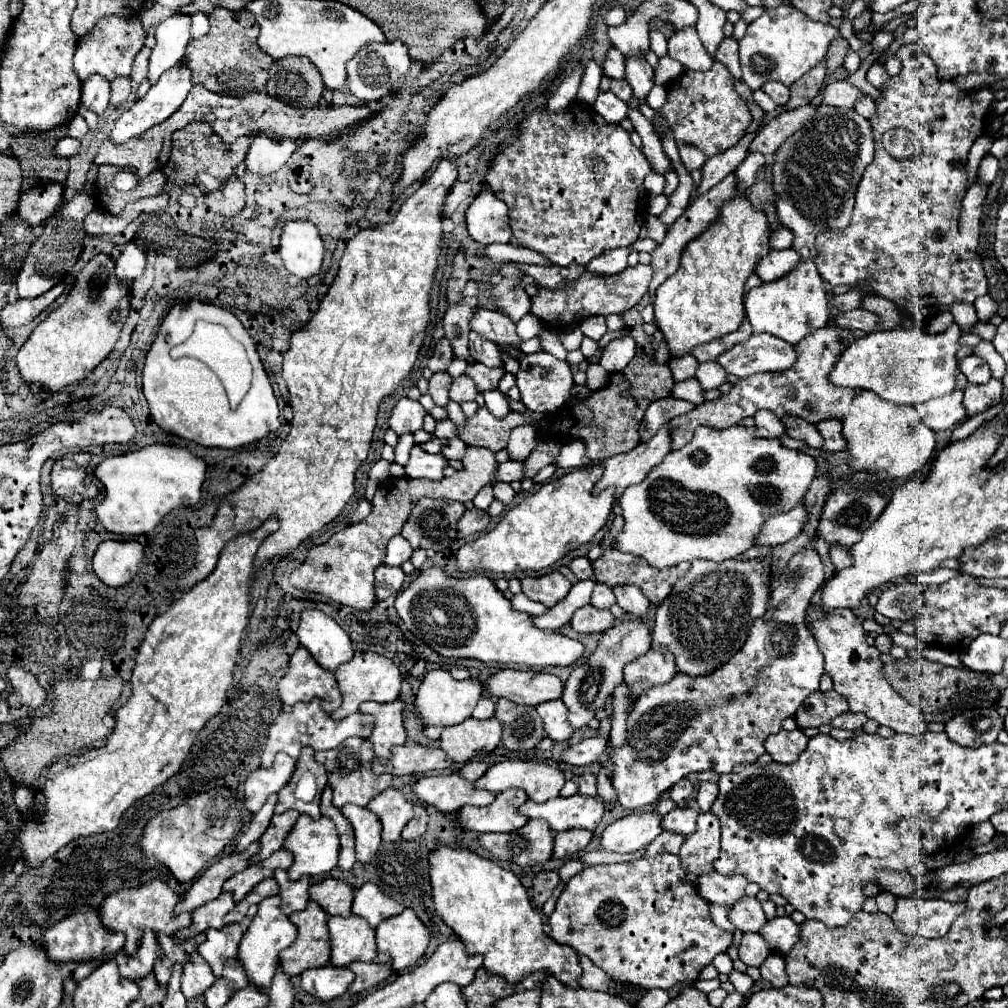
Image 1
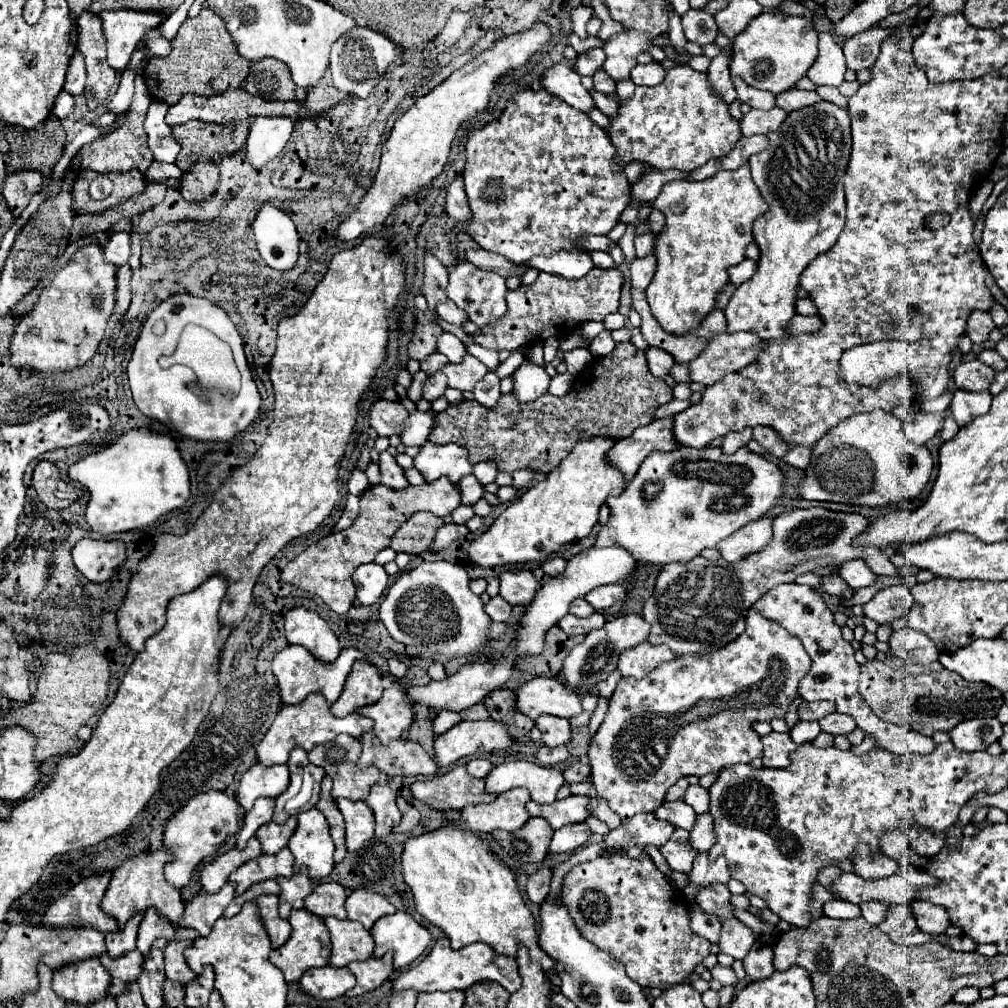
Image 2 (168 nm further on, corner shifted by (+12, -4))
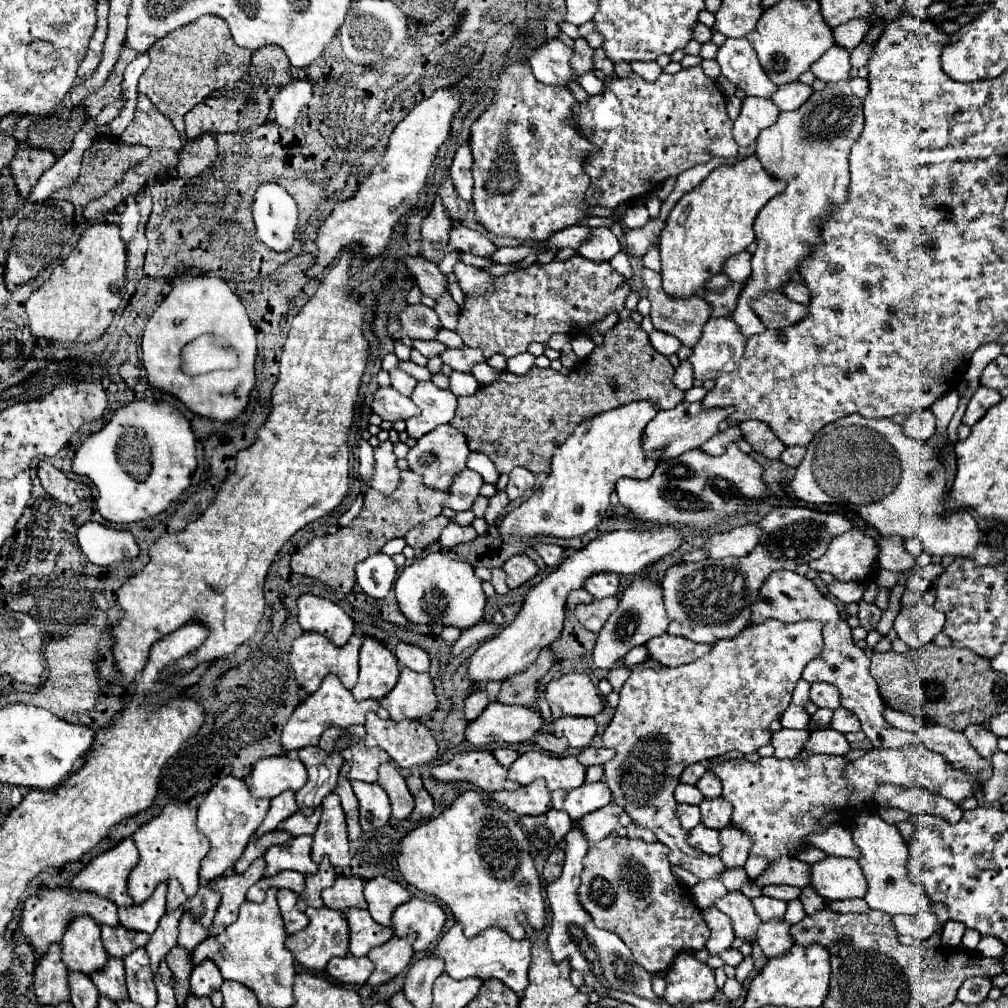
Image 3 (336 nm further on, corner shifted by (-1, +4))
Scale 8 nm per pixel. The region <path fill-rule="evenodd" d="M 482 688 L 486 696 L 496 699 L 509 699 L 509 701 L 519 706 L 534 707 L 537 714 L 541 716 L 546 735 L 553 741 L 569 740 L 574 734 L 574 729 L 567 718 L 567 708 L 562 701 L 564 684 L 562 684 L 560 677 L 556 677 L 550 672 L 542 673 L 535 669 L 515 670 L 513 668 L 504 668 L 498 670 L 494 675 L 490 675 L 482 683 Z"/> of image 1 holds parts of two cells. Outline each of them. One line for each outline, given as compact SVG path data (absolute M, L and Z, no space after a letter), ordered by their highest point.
M504 668L490 675L482 683L482 688L486 696L534 707L541 702L562 698L564 684L560 677L550 672Z
M562 698L538 703L534 708L541 716L546 735L553 741L565 741L572 737L574 729L568 721L568 711Z

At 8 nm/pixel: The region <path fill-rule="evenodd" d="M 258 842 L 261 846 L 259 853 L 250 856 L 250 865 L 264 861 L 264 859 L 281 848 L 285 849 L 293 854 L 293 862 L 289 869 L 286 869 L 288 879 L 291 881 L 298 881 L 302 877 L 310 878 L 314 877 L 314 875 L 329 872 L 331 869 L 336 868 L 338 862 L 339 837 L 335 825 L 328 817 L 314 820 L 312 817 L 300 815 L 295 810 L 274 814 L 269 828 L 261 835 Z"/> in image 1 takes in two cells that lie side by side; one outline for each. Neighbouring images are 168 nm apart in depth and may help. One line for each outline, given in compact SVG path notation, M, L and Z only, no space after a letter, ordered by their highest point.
M295 810L274 814L270 821L269 828L266 829L265 833L263 833L258 840L259 845L261 846L259 853L250 856L250 865L264 861L264 859L271 856L271 854L276 853L277 850L281 849L287 835L289 835L289 832L299 817L300 813Z
M300 815L282 847L293 854L293 862L289 869L286 869L288 879L298 881L302 877L314 877L314 875L324 874L336 868L339 848L340 842L336 827L328 817L314 820L312 817Z

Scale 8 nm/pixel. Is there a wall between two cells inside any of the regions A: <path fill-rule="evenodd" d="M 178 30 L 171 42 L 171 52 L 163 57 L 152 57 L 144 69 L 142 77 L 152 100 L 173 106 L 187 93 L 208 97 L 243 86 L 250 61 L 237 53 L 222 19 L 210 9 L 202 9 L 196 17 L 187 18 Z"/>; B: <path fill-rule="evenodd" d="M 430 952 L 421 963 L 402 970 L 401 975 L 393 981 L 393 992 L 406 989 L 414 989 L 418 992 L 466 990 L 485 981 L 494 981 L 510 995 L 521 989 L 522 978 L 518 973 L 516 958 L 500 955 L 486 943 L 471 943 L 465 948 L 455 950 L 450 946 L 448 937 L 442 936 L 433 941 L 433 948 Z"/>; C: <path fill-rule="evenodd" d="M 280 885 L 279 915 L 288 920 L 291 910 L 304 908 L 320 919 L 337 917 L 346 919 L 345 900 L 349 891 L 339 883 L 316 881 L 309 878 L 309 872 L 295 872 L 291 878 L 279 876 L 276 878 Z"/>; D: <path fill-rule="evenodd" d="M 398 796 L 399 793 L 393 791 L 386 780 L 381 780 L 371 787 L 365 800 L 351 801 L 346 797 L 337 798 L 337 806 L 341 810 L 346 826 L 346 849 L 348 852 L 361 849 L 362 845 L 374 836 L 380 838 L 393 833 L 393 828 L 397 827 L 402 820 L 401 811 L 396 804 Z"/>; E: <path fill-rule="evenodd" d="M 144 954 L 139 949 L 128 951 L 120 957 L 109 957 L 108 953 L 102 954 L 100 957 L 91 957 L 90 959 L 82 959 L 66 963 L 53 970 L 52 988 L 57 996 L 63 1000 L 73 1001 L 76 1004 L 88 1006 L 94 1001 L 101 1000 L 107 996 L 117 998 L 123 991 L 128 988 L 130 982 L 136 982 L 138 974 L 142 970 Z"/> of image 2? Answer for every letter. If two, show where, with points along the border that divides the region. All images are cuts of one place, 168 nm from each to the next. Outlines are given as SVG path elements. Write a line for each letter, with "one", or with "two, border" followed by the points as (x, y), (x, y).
A: one
B: one
C: two, border (315, 882), (312, 891), (303, 901), (304, 907)
D: two, border (365, 800), (364, 802), (372, 810), (375, 821), (374, 835)
E: two, border (98, 957), (110, 977), (107, 987), (108, 993)

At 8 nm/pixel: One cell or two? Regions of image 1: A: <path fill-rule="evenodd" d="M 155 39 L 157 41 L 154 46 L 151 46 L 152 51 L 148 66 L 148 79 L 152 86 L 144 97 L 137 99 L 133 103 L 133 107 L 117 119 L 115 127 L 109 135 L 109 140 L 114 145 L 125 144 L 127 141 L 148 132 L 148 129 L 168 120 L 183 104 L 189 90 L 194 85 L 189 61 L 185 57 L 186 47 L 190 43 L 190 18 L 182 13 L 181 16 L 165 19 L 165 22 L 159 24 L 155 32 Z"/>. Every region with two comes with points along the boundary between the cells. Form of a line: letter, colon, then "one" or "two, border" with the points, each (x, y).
A: two, border (184, 57), (167, 68), (152, 84)

